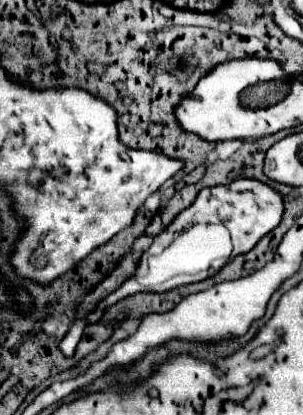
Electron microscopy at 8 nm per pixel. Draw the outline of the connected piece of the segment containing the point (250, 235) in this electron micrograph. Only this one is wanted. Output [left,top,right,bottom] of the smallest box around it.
[172,179,284,255]

